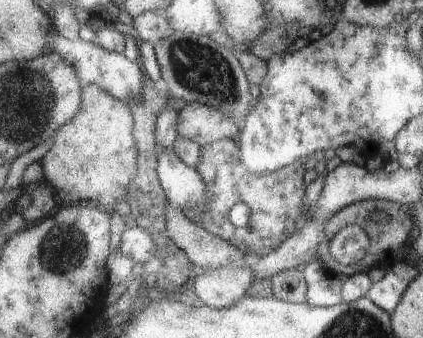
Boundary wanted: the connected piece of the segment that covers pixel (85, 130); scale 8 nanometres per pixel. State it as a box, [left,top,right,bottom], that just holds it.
[42,84,139,212]

